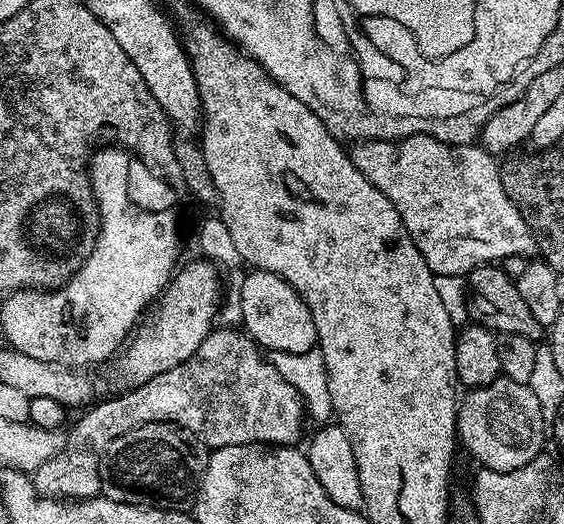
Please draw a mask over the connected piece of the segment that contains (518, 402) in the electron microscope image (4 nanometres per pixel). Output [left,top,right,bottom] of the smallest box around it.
[457,377,548,471]

